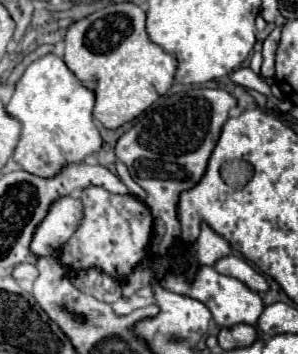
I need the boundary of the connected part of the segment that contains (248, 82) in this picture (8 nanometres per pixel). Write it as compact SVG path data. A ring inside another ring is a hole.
M241 67L235 70L230 76L230 80L246 89L257 88L259 81L264 81L261 77L255 74L249 67ZM257 82L257 84L255 84Z

